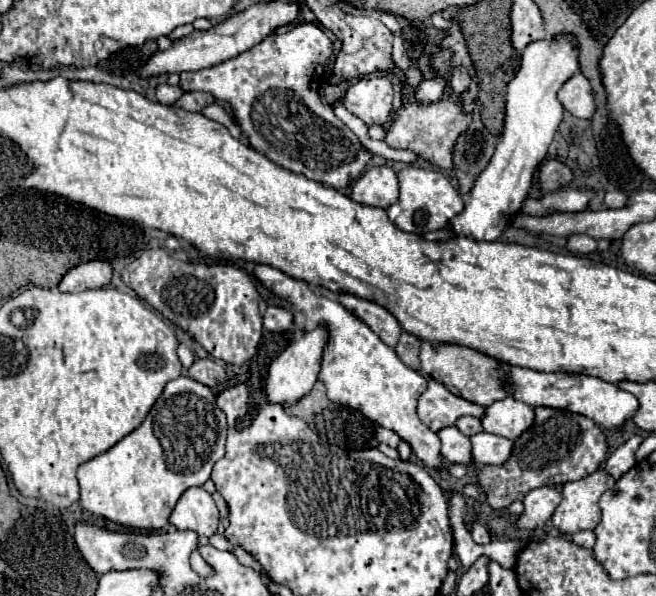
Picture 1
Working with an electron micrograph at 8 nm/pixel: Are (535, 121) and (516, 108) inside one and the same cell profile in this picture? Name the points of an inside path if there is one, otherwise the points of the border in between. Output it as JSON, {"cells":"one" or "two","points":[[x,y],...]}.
{"cells":"one","points":[[526,112]]}

